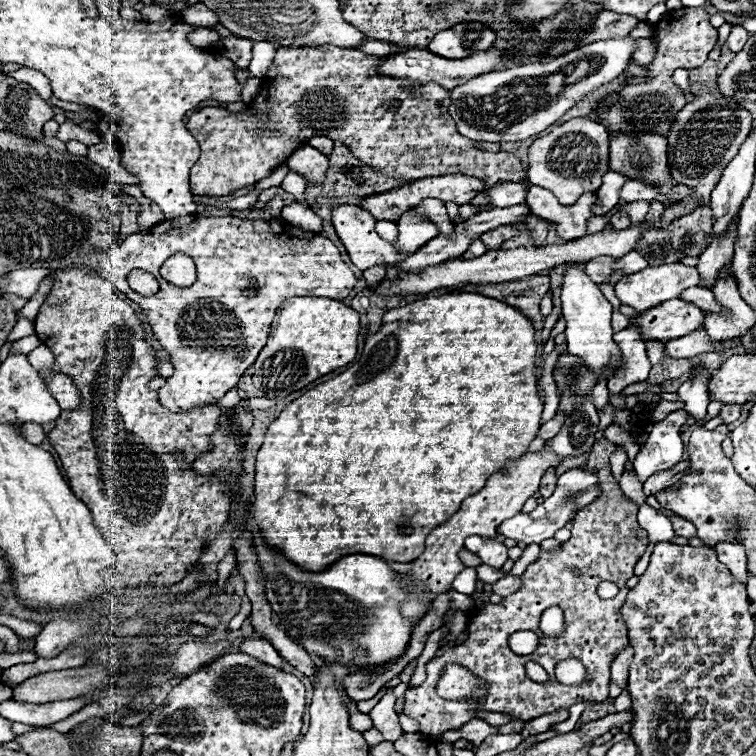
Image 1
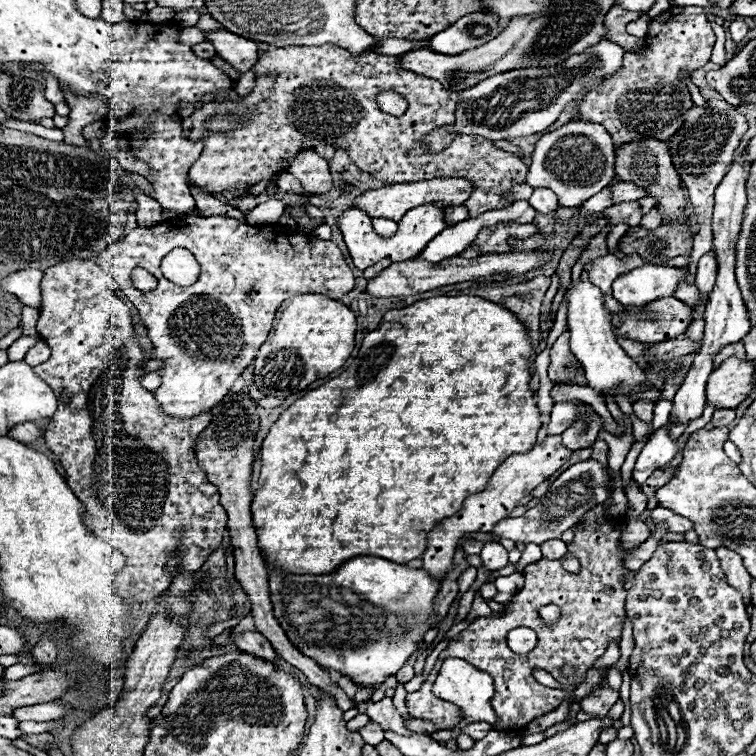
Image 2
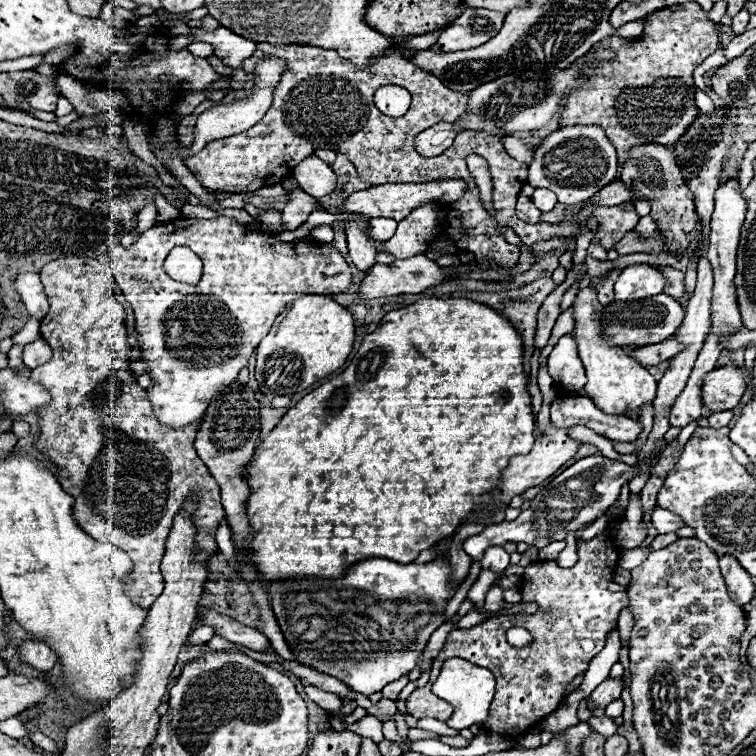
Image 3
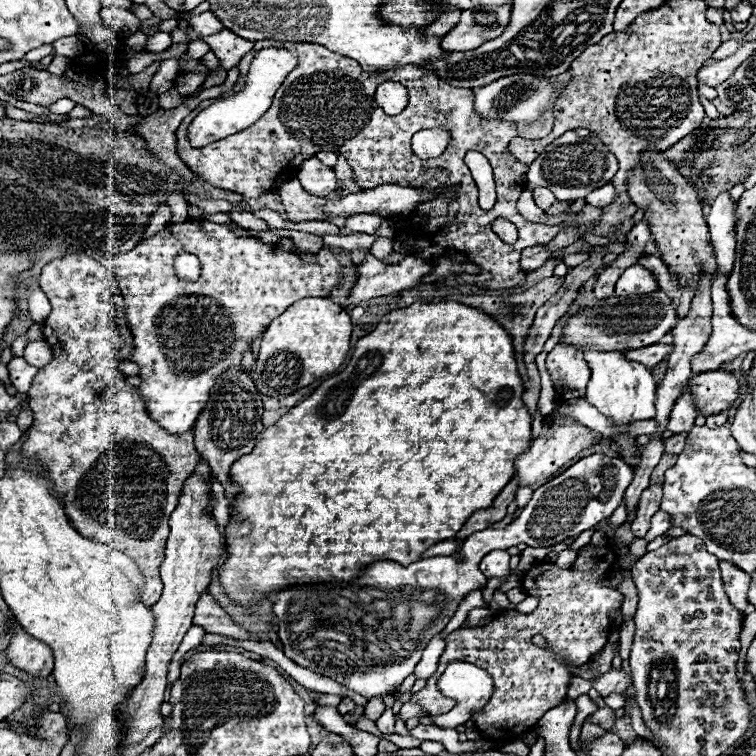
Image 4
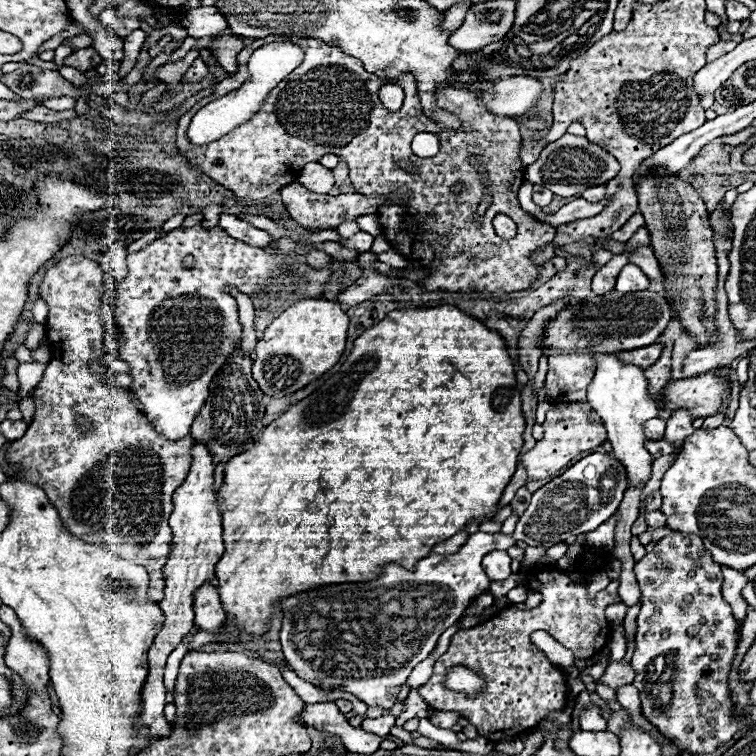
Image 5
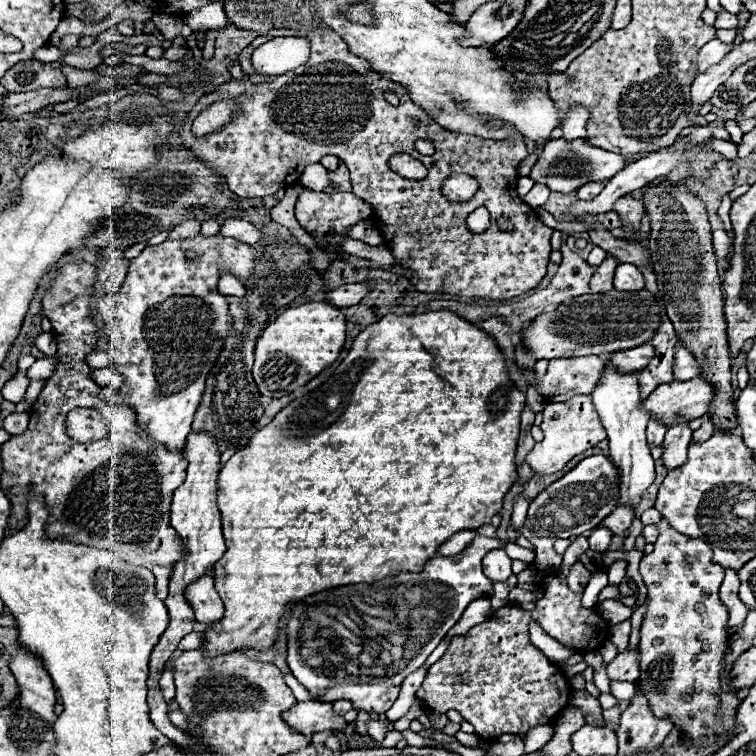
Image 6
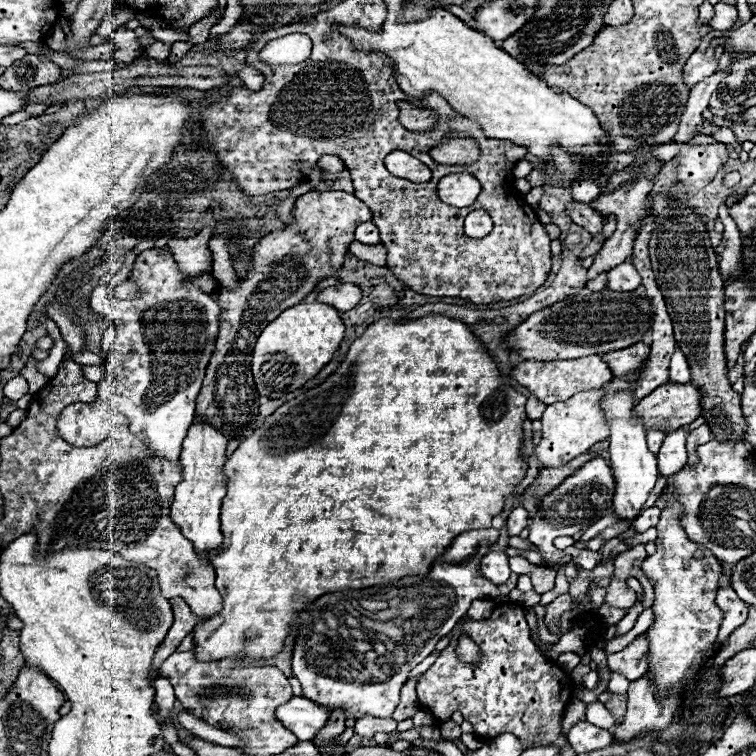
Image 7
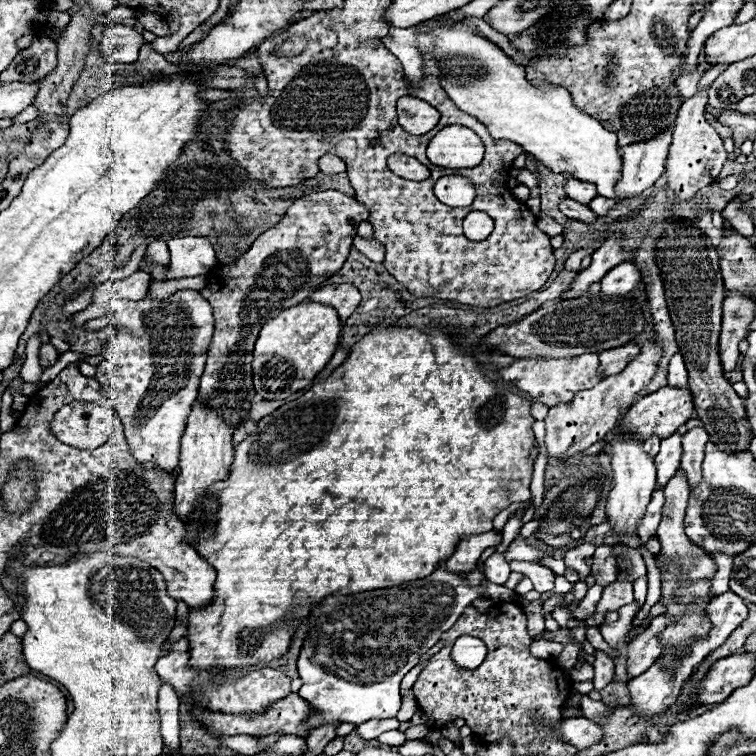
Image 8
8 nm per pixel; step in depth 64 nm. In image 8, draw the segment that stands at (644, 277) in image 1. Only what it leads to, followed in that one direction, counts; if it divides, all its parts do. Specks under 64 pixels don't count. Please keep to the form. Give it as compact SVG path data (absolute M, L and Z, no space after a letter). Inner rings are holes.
M622 262L606 272L602 278L602 294L604 296L624 296L636 288L640 282L640 272L632 262Z

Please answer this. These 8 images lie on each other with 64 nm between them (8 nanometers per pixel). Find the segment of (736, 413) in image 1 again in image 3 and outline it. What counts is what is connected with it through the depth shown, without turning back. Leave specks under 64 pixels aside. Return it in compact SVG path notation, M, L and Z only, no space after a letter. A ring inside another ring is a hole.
M726 410L726 412L716 412L716 414L712 414L712 416L708 418L710 426L714 426L714 428L726 426L730 420L732 420L732 410Z

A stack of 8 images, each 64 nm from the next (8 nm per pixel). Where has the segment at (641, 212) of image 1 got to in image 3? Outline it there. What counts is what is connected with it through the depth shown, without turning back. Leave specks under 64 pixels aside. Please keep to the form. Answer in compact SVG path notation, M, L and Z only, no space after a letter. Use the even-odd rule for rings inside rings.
M258 44L258 50L248 60L246 66L254 66L262 62L268 54L278 56L286 62L286 70L272 94L272 106L268 108L266 116L254 124L250 130L212 140L192 156L186 166L198 178L198 182L208 190L222 190L222 192L254 192L262 186L278 184L284 176L290 176L294 166L302 162L306 156L314 154L320 146L342 152L350 158L356 166L358 174L370 184L390 184L390 182L432 182L432 180L448 180L448 178L462 178L468 184L466 194L456 204L440 204L440 232L458 238L458 248L474 252L476 260L492 258L494 270L498 268L512 268L518 262L520 248L510 246L504 236L500 234L500 226L512 228L522 244L532 244L538 240L550 240L560 236L578 236L578 220L588 216L598 216L602 228L606 232L630 232L640 216L632 202L620 206L590 206L584 204L580 214L574 222L562 222L556 226L550 224L528 224L516 218L514 204L518 198L518 190L524 186L528 164L522 164L506 154L500 144L502 136L492 136L484 132L460 132L454 144L440 154L440 162L436 158L418 156L414 148L414 138L424 132L426 128L436 126L438 122L456 122L466 108L468 96L466 92L456 92L446 88L436 76L428 72L418 72L410 60L396 54L396 58L372 58L368 68L358 68L346 58L340 58L334 50L322 50L318 46L300 46L300 44L286 44L286 46L272 46L272 44ZM380 86L402 86L412 94L410 110L400 118L384 116L374 106L374 92ZM294 124L294 126L288 126ZM470 154L478 154L486 158L490 178L492 178L492 204L500 212L494 218L486 216L486 208L480 202L478 186L466 166L466 158ZM452 210L458 210L452 218ZM468 228L466 236L460 236L460 230Z

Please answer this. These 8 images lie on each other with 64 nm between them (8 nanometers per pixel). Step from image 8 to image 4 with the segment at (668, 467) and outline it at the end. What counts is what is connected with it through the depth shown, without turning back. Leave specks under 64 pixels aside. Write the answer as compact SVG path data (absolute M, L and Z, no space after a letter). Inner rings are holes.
M686 392L682 394L674 408L672 408L672 414L670 414L670 424L668 424L668 430L672 430L674 434L680 434L680 432L688 432L692 426L694 426L694 420L698 416L698 408L692 400L692 394Z

